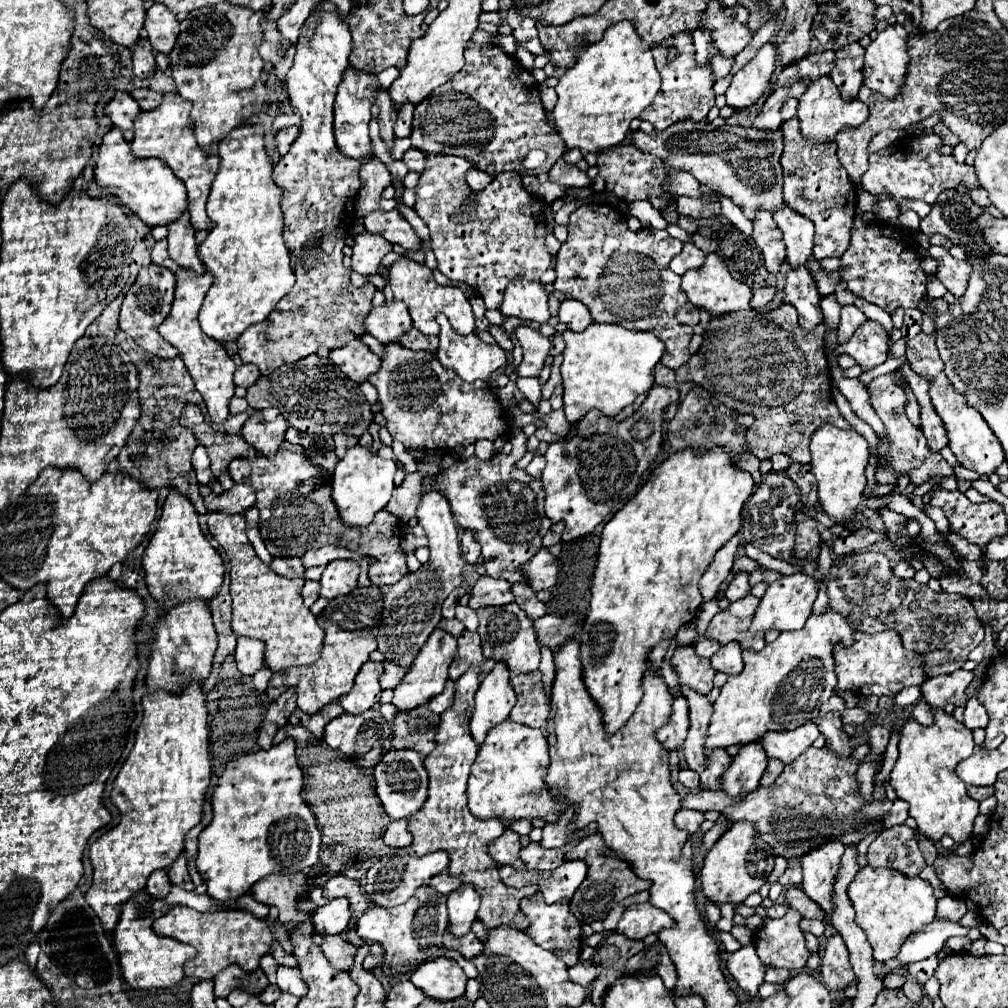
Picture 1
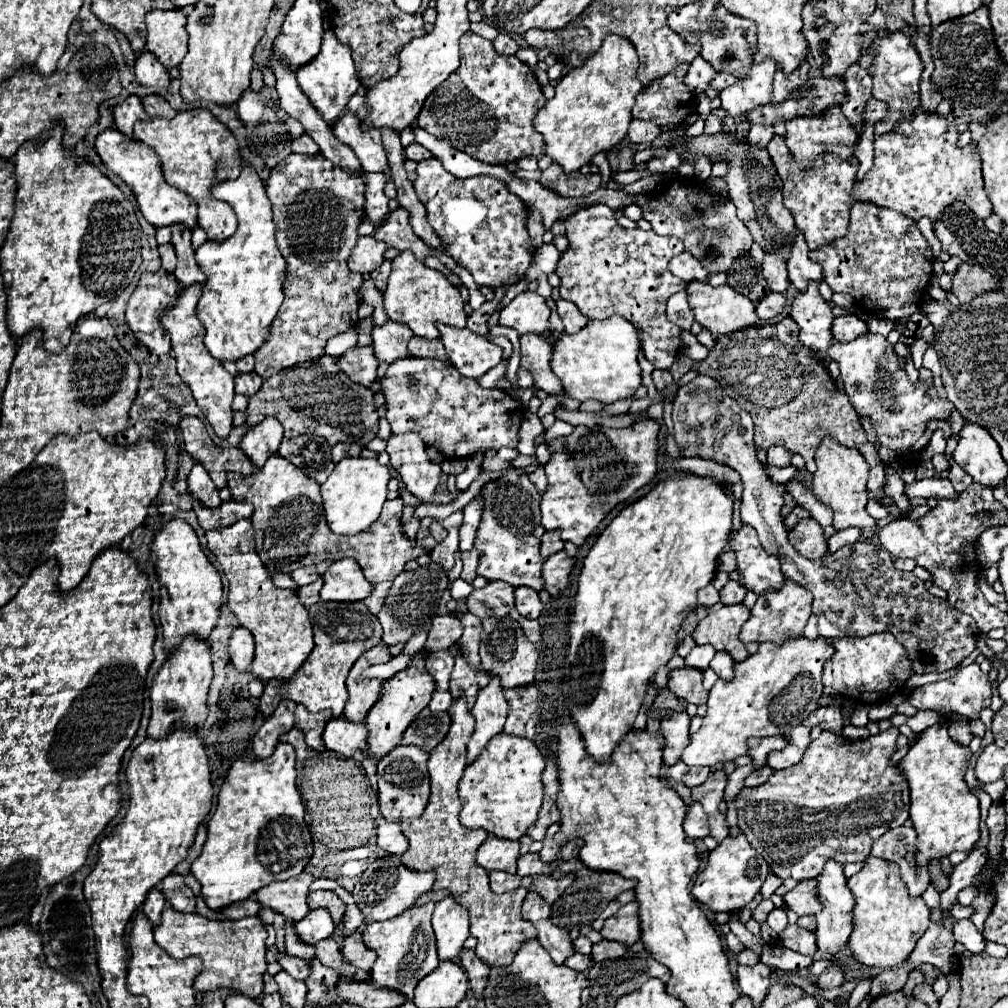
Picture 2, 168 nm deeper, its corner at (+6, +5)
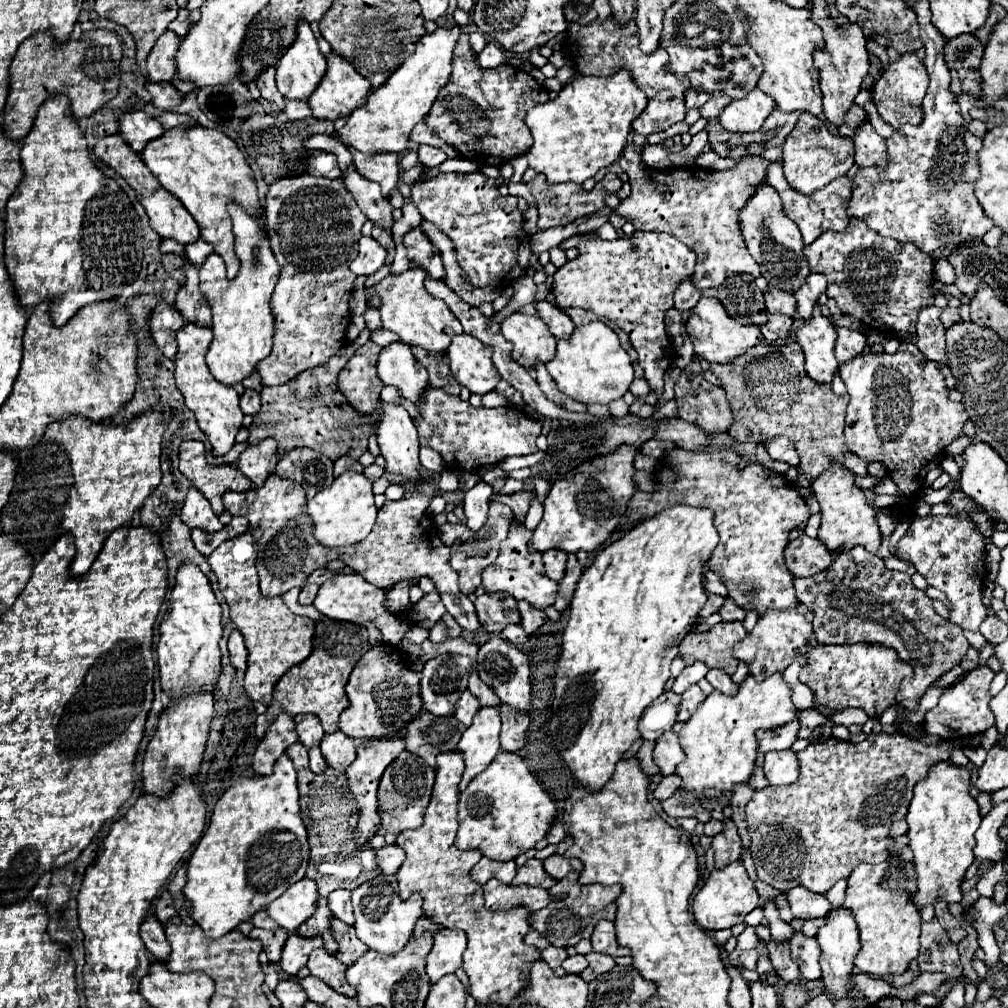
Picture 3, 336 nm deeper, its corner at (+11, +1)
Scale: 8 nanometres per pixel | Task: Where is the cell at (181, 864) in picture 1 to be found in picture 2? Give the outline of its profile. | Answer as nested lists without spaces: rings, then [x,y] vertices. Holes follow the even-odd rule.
[[[167,875],[161,881],[161,893],[165,895],[167,903],[171,903],[173,909],[181,913],[193,913],[195,911],[195,895],[193,891],[185,885],[183,875]]]

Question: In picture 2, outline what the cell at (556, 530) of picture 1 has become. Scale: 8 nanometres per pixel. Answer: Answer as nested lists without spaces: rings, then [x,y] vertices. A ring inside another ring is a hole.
[[[547,531],[547,533],[543,535],[543,539],[541,539],[541,557],[547,559],[547,557],[559,553],[559,551],[563,549],[563,545],[565,545],[565,543],[563,543],[561,537],[557,535],[557,531]]]

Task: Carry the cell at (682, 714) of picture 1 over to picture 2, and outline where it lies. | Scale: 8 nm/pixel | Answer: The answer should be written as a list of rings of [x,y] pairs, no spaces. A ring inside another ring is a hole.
[[[673,711],[669,719],[661,721],[661,733],[665,737],[663,761],[665,761],[665,765],[675,765],[679,761],[683,749],[691,743],[689,715]]]

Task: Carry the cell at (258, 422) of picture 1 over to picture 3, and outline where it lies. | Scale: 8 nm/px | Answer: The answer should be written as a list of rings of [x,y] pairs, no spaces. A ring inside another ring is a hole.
[[[264,439],[256,445],[248,445],[240,459],[238,469],[254,483],[254,487],[260,487],[260,483],[266,481],[270,473],[274,473],[278,463],[278,447],[274,439]]]

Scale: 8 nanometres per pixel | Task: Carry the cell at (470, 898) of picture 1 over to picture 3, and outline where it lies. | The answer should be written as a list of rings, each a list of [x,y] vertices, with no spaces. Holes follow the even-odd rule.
[[[438,929],[434,933],[434,947],[428,953],[426,973],[436,983],[440,977],[454,973],[462,965],[462,953],[466,949],[466,935],[458,929]]]

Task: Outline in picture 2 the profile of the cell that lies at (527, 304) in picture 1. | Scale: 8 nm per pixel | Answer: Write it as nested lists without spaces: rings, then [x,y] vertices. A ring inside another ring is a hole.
[[[531,291],[519,293],[507,307],[503,307],[499,313],[499,325],[515,329],[519,335],[553,335],[553,327],[549,323],[549,307],[541,295]]]

